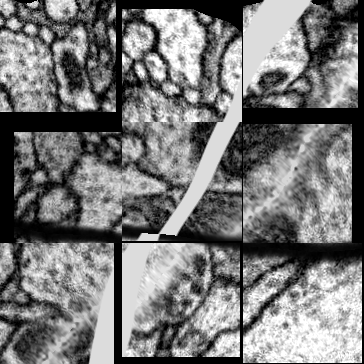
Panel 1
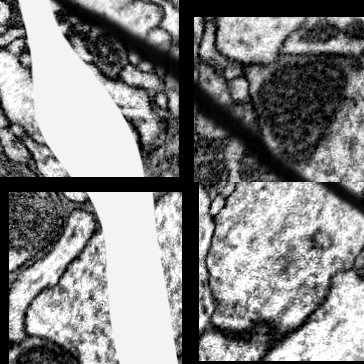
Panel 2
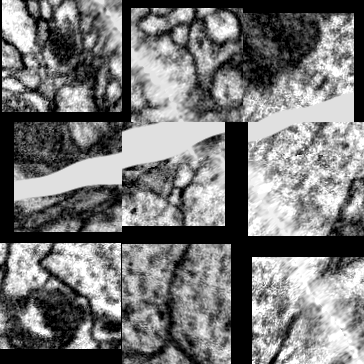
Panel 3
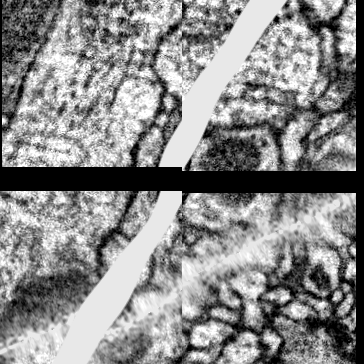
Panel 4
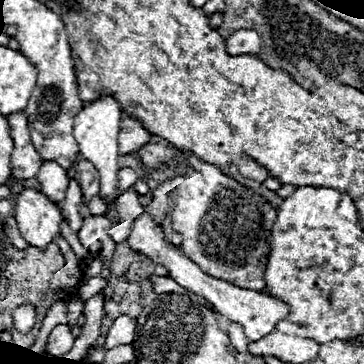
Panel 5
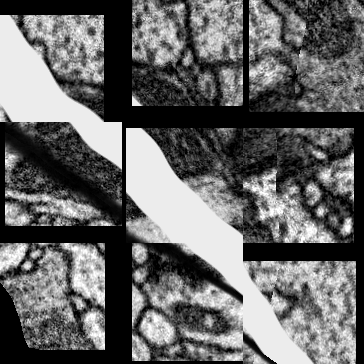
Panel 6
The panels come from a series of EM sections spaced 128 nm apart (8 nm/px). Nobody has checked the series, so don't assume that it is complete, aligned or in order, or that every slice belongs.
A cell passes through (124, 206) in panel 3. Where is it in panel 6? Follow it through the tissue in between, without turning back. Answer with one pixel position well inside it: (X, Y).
(88, 28)

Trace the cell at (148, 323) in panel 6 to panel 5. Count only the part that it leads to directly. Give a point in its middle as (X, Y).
(55, 179)

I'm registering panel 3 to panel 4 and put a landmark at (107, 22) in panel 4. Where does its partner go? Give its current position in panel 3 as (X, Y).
(271, 334)

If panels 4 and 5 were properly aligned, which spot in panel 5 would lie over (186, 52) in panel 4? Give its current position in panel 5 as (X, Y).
(321, 229)

